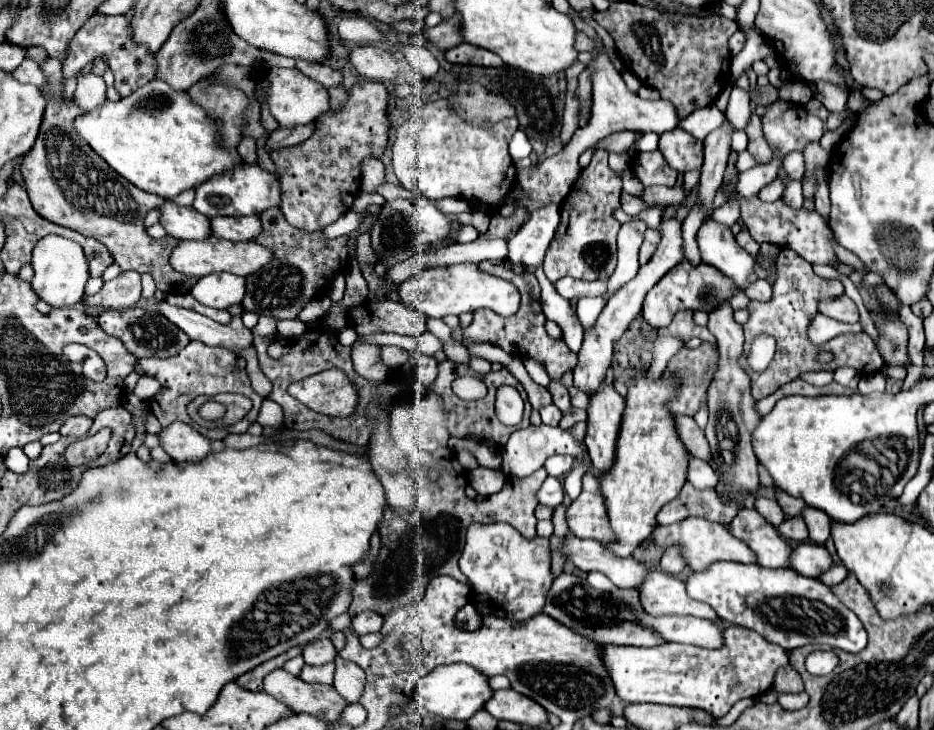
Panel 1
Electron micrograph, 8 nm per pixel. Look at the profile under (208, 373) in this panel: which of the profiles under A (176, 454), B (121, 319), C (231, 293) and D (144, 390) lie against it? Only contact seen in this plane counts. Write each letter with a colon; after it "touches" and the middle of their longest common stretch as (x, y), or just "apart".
A: touches (177, 420)
B: touches (164, 357)
C: apart
D: touches (157, 381)

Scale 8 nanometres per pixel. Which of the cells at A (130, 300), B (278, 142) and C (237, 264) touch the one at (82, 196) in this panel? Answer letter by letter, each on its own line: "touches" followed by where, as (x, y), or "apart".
A: touches (132, 270)
B: apart
C: touches (177, 270)

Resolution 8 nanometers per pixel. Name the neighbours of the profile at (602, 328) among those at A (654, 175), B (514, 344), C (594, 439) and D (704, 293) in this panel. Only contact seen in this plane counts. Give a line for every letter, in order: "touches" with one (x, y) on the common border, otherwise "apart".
A: apart
B: touches (577, 361)
C: touches (598, 387)
D: touches (657, 282)

